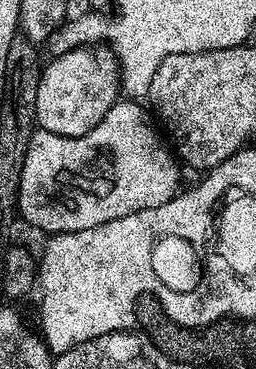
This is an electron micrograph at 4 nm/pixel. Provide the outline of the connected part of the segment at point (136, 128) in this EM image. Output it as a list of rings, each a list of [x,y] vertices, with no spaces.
[[[119,100],[97,127],[78,138],[34,134],[17,192],[20,217],[22,214],[45,236],[52,236],[83,232],[147,208],[159,208],[176,198],[181,182],[178,159],[161,143],[158,127],[149,123],[150,115],[142,106]]]

